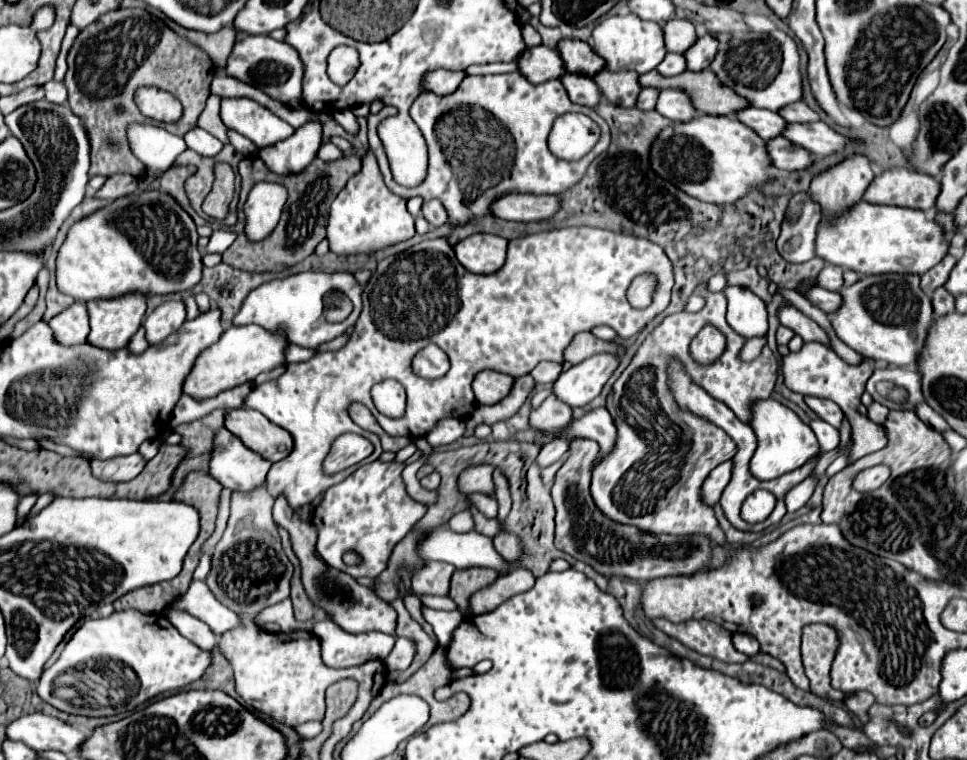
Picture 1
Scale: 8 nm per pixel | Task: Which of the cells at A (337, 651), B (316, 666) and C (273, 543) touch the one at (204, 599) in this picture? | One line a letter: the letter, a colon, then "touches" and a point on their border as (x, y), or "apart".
A: apart
B: touches (231, 629)
C: touches (221, 602)

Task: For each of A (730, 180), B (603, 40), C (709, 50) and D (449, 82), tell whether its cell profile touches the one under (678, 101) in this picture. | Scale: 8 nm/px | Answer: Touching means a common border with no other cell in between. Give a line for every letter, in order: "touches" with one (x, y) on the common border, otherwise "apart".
A: touches (687, 121)
B: apart
C: apart
D: apart

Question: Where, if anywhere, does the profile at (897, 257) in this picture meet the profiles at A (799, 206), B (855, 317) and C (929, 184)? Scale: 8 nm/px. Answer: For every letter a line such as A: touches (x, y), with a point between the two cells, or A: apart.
A: touches (815, 239)
B: touches (891, 274)
C: touches (894, 205)

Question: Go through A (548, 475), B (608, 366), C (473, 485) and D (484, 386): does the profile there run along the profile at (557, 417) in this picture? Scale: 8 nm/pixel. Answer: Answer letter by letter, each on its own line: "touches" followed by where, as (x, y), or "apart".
A: apart
B: touches (562, 402)
C: apart
D: apart

